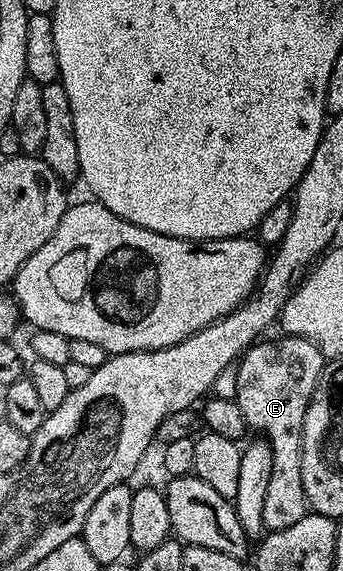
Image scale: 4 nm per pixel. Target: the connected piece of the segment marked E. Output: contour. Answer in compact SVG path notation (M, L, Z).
M277 336L271 342L259 340L243 353L237 363L235 399L244 412L251 431L265 437L272 448L272 476L268 476L268 493L264 500L266 530L283 530L300 520L308 507L304 496L304 480L300 476L302 425L304 412L312 400L324 356L307 338Z

